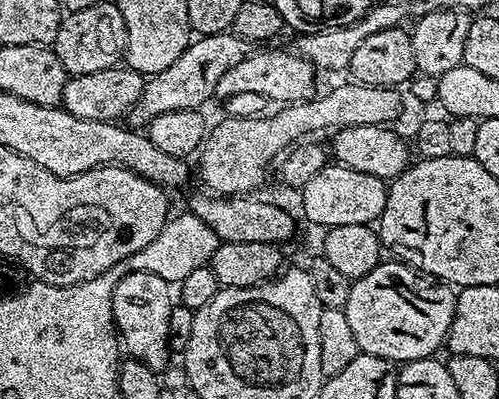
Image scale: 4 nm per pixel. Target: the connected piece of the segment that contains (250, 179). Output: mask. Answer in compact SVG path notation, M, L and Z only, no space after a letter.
M345 81L339 87L334 87L326 96L315 97L301 103L291 103L283 106L275 115L263 114L261 117L251 119L223 118L223 123L218 123L209 128L208 138L201 148L202 155L202 179L207 183L209 190L216 195L227 197L242 197L247 193L254 193L258 186L266 179L266 166L277 160L291 145L305 140L313 131L322 131L325 127L329 129L341 129L344 127L355 127L365 123L377 123L379 125L393 124L393 119L398 115L398 106L402 99L399 92L392 87L369 87L363 83Z

